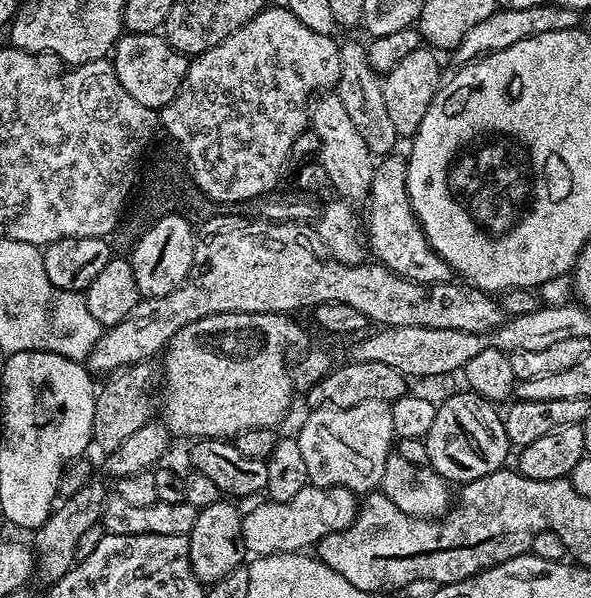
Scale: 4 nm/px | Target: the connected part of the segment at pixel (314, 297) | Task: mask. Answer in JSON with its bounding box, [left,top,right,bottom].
[87,220,507,376]

